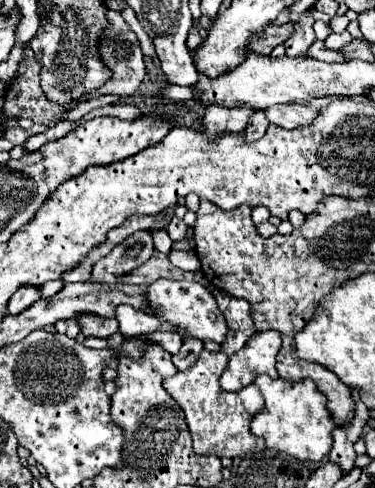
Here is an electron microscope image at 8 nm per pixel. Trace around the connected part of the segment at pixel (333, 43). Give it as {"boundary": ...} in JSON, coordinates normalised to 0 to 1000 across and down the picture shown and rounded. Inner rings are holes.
{"boundary":[[[920,61],[909,68],[883,68],[875,78],[864,84],[872,98],[880,100],[904,100],[912,94],[928,90],[941,76],[933,72],[933,68]]]}

